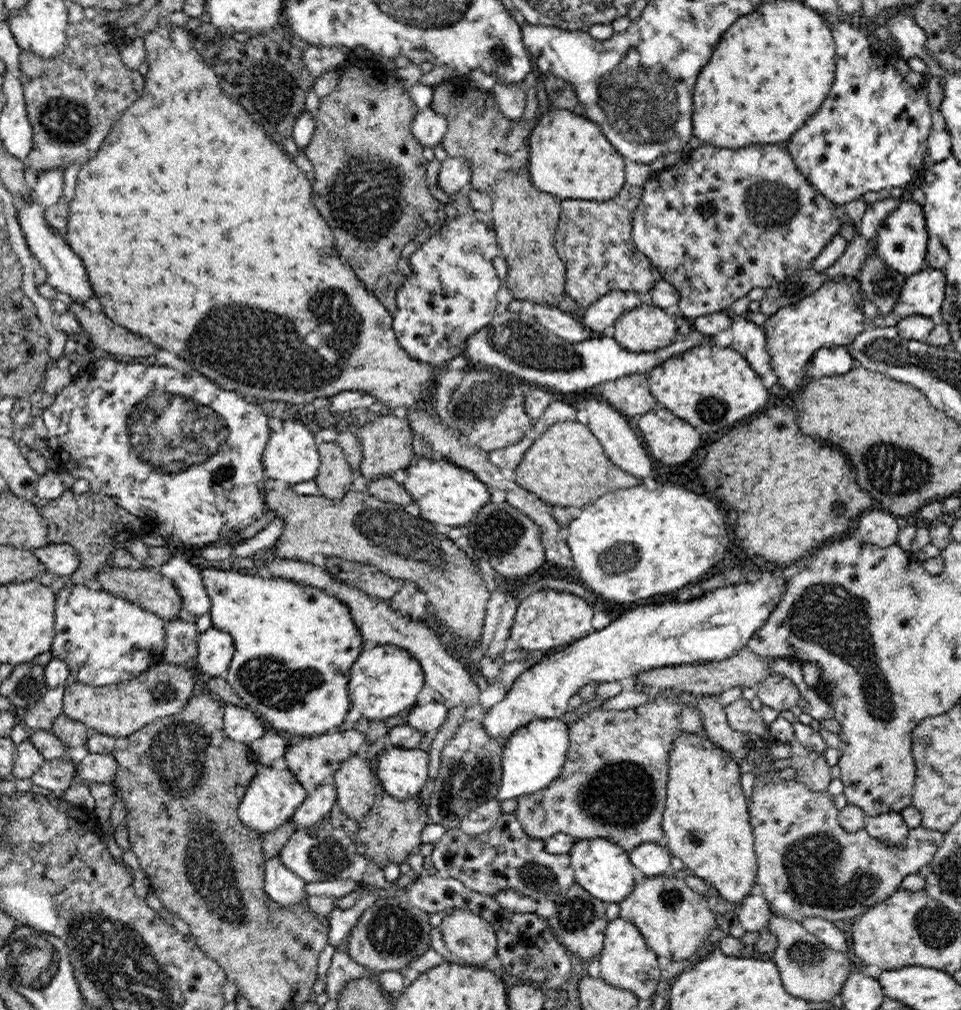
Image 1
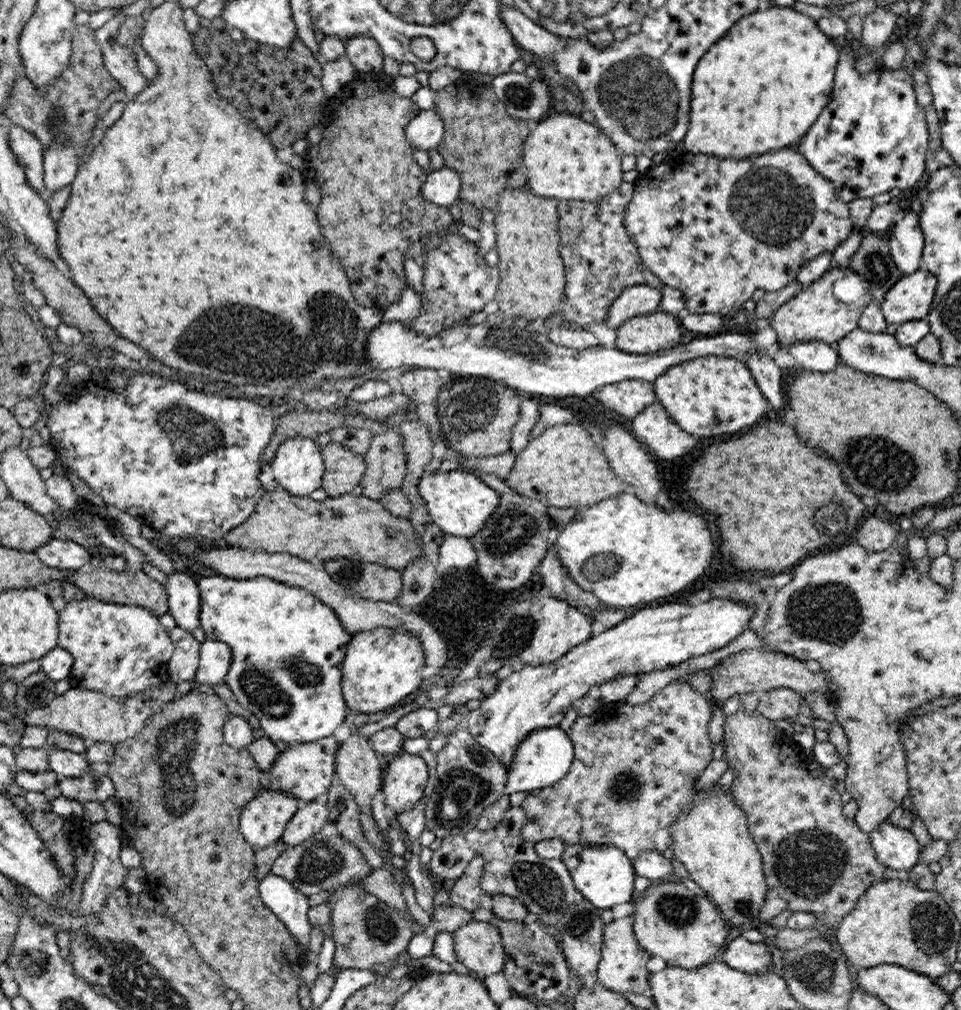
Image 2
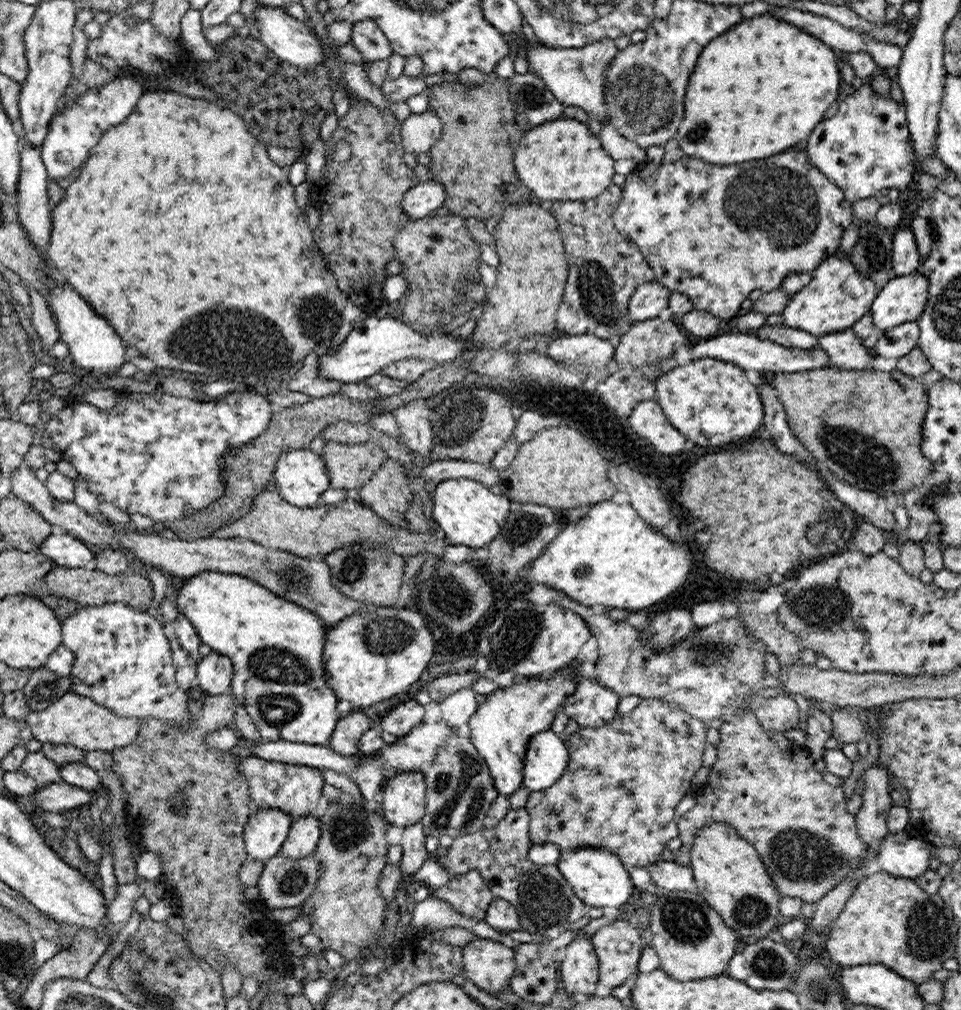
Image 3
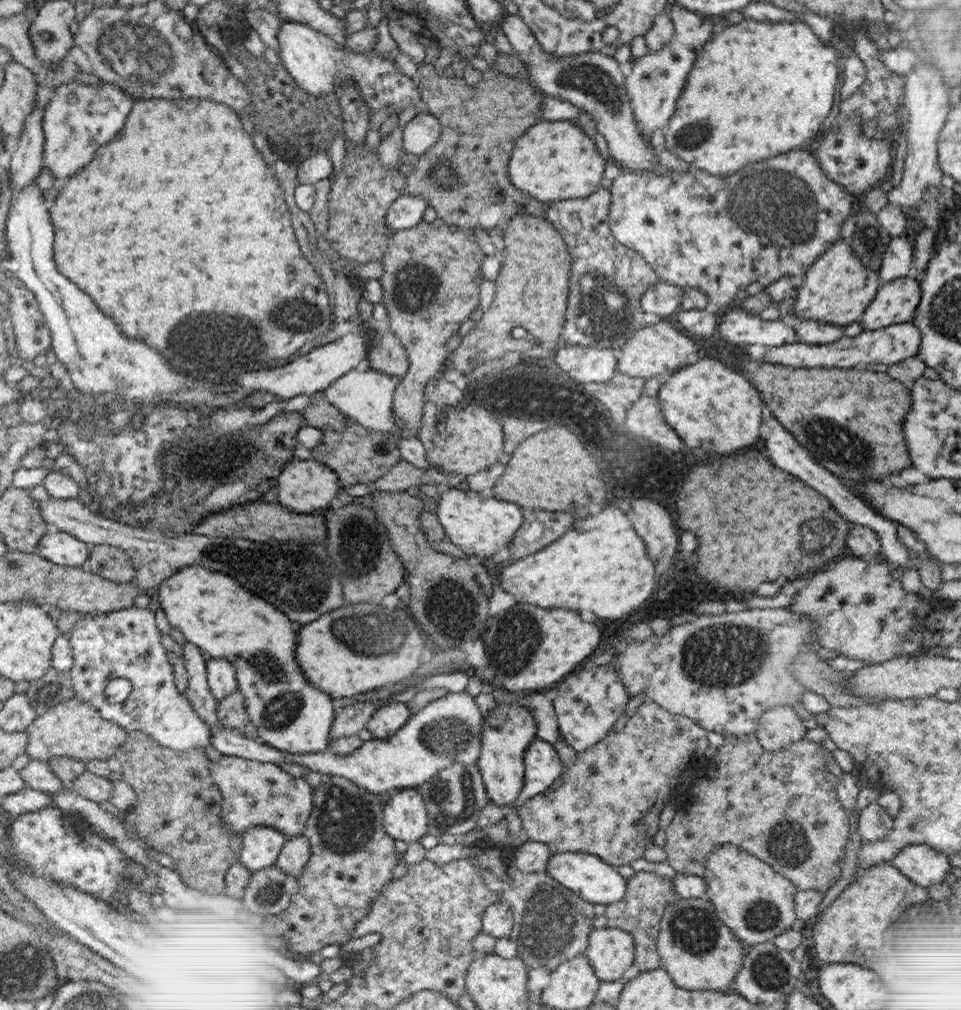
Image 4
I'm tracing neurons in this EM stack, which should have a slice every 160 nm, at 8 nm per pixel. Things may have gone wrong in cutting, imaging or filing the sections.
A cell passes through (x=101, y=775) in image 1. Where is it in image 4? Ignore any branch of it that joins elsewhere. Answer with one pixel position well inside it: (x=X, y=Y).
(x=28, y=800)

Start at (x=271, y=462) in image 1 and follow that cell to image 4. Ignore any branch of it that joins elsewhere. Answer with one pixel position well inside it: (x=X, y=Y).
(x=306, y=486)

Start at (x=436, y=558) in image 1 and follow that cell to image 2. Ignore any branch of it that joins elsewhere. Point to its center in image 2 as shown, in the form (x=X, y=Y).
(x=351, y=526)

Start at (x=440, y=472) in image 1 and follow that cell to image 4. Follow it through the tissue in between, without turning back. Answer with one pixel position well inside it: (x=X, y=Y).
(x=479, y=526)

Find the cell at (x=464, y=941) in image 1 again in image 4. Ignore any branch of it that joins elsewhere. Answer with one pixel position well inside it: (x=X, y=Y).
(x=498, y=985)

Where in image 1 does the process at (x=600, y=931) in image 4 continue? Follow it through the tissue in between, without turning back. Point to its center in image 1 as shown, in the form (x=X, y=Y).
(x=627, y=962)

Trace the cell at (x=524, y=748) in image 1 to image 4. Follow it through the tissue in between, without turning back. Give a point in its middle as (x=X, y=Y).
(x=542, y=765)

